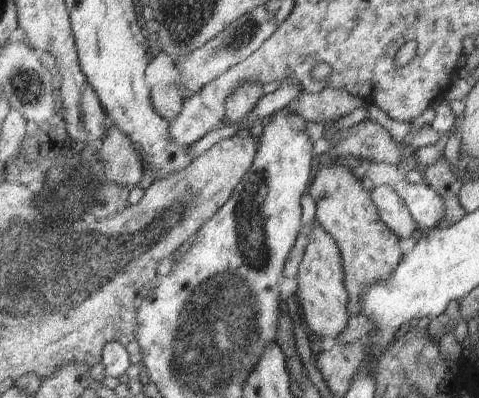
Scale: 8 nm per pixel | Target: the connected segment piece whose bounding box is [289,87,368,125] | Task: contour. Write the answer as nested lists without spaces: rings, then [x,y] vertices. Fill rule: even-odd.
[[[327,87],[317,94],[303,91],[301,97],[289,107],[303,115],[303,118],[308,121],[329,125],[351,114],[359,106],[368,105],[361,97],[353,96],[347,91]]]

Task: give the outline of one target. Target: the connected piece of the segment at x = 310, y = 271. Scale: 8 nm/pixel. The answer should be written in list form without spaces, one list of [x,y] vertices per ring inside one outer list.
[[[317,222],[311,229],[303,260],[300,264],[298,298],[306,318],[306,327],[319,338],[336,338],[346,328],[351,316],[347,308],[350,294],[346,289],[342,251],[338,242]]]

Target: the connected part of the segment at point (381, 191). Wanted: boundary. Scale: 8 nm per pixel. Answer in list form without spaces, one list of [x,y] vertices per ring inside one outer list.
[[[389,185],[374,188],[372,198],[383,222],[400,239],[411,238],[417,230],[421,230],[406,202]]]

